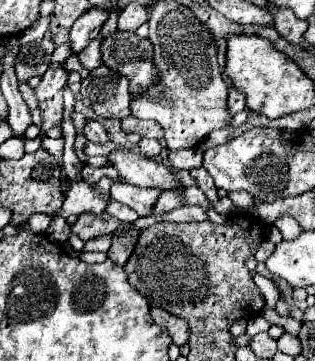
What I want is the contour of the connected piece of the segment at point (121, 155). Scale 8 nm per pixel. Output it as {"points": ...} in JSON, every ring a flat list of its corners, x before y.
{"points":[[130,148,112,150,106,158,118,170,118,174,124,176,124,180,130,184,152,186,162,190,182,188,178,176,172,170,168,170,166,164,146,158,136,150,130,150]]}

